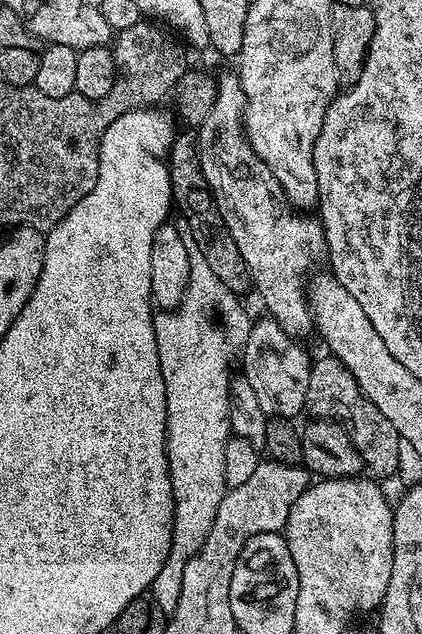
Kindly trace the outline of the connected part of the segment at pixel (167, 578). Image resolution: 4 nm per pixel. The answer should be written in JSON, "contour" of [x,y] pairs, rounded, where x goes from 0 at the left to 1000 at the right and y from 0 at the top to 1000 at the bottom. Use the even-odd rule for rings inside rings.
{"contour":[[[431,363],[436,391],[445,391],[445,423],[450,446],[441,456],[441,473],[419,492],[374,492],[365,498],[370,524],[370,555],[379,562],[379,587],[389,593],[389,618],[393,620],[393,718],[403,733],[408,757],[408,782],[412,784],[412,831],[408,833],[408,864],[389,896],[379,896],[379,909],[370,909],[360,926],[360,940],[370,953],[379,953],[384,967],[403,970],[417,959],[417,946],[427,940],[427,921],[436,909],[436,890],[474,871],[474,858],[493,845],[502,833],[502,820],[512,820],[512,808],[521,801],[521,789],[531,789],[538,763],[531,757],[531,707],[550,683],[543,669],[545,603],[545,539],[536,527],[507,509],[507,495],[545,495],[545,527],[555,532],[559,547],[573,549],[588,536],[597,502],[583,497],[566,472],[531,448],[521,448],[512,429],[483,410],[483,397],[474,385],[464,385],[455,366]]]}

